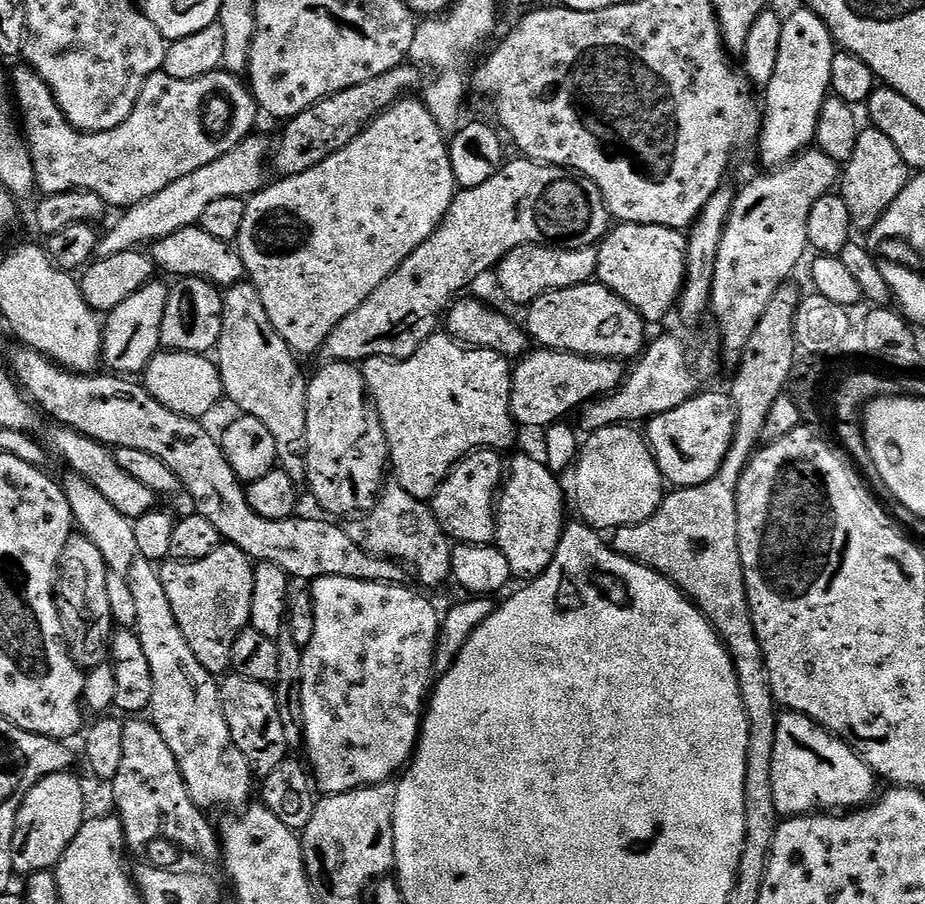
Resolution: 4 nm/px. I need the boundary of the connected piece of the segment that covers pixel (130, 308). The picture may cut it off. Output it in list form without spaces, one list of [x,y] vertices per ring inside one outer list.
[[[150,282],[142,286],[122,306],[118,306],[113,312],[107,313],[104,329],[104,355],[105,365],[109,364],[111,371],[132,378],[143,373],[144,367],[161,351],[162,345],[162,318],[166,315],[166,302],[170,291],[169,285]]]

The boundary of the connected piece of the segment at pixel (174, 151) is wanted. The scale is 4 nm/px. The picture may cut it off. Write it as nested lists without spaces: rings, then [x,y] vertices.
[[[22,66],[13,70],[10,91],[18,109],[24,138],[32,149],[37,189],[44,196],[86,190],[98,194],[105,204],[119,210],[140,204],[146,198],[166,190],[166,186],[178,182],[178,178],[186,178],[186,174],[194,174],[194,170],[202,170],[202,166],[210,166],[210,162],[234,150],[246,137],[253,135],[255,128],[252,127],[258,117],[256,100],[249,85],[239,75],[223,70],[193,80],[170,78],[170,74],[162,70],[150,74],[130,118],[126,118],[122,126],[114,126],[114,130],[105,132],[78,131],[66,114],[62,114],[50,86],[32,67]]]

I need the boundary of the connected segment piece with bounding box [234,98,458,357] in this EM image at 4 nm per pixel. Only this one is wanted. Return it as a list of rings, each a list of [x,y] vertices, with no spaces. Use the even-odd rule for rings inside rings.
[[[405,98],[393,104],[377,120],[370,121],[368,129],[358,134],[358,138],[354,138],[350,146],[330,154],[326,162],[318,162],[318,166],[297,176],[277,179],[275,181],[277,184],[269,183],[253,196],[247,197],[246,218],[242,218],[242,230],[234,244],[244,263],[247,279],[262,297],[262,306],[266,306],[266,315],[270,317],[271,325],[294,353],[301,357],[308,356],[311,352],[319,353],[323,349],[326,338],[330,338],[330,330],[334,330],[334,326],[338,326],[338,322],[342,322],[346,314],[358,310],[358,306],[362,306],[362,302],[366,302],[366,298],[370,298],[370,294],[374,294],[374,290],[378,290],[378,286],[382,286],[382,282],[386,282],[386,278],[390,278],[390,274],[394,274],[394,270],[398,270],[398,266],[402,266],[402,262],[406,262],[406,258],[410,258],[410,254],[414,254],[414,250],[418,250],[418,246],[422,246],[422,242],[426,242],[426,238],[430,238],[434,230],[438,230],[446,210],[450,210],[452,200],[458,191],[454,170],[450,166],[448,146],[449,141],[446,139],[445,132],[438,126],[438,122],[434,122],[423,99]]]

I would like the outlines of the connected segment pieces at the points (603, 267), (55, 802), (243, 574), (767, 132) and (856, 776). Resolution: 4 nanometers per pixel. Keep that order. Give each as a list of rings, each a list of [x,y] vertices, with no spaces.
[[[617,223],[596,248],[598,266],[595,279],[605,284],[652,326],[677,307],[686,274],[687,235],[681,229],[653,224]]]
[[[71,771],[50,774],[42,778],[26,794],[16,815],[16,829],[12,835],[13,873],[27,878],[33,872],[47,872],[60,863],[62,854],[74,842],[78,830],[84,825],[84,788]]]
[[[221,543],[214,554],[201,560],[173,560],[159,565],[162,587],[170,598],[170,610],[178,618],[190,650],[213,674],[224,674],[231,669],[234,642],[242,630],[249,627],[250,598],[254,595],[254,564],[248,555],[233,544]]]
[[[803,6],[797,8],[797,12],[790,13],[784,20],[782,42],[778,45],[778,66],[763,93],[764,100],[762,96],[762,131],[758,144],[760,140],[760,156],[772,164],[768,166],[787,164],[815,141],[820,111],[832,86],[830,66],[838,45],[818,14]]]
[[[784,710],[777,715],[770,782],[774,782],[774,806],[781,817],[863,808],[877,795],[876,780],[877,773],[846,740],[833,736],[806,714]]]

